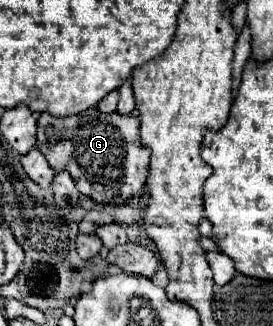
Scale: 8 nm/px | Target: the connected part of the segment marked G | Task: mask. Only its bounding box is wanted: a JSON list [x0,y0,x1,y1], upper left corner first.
[37,107,151,205]

